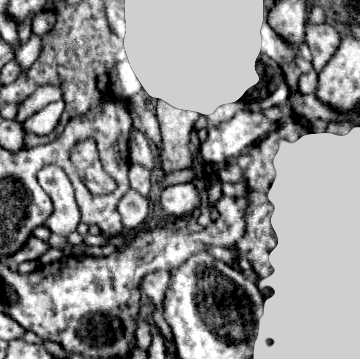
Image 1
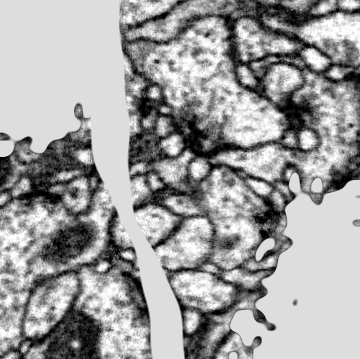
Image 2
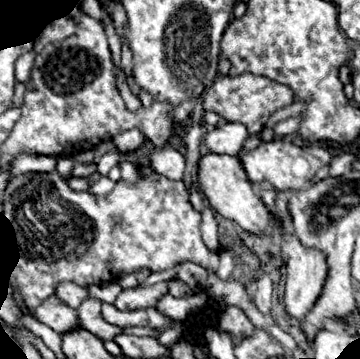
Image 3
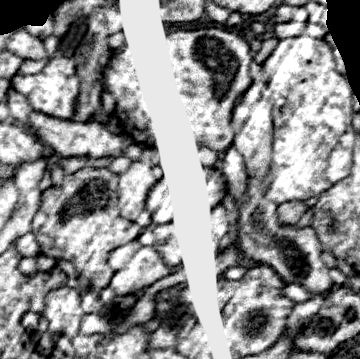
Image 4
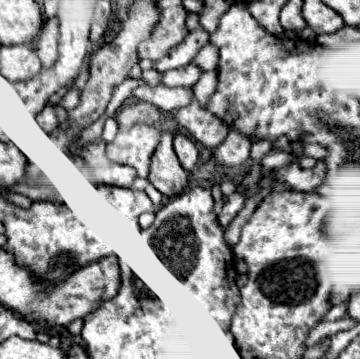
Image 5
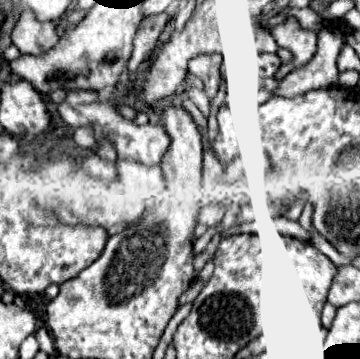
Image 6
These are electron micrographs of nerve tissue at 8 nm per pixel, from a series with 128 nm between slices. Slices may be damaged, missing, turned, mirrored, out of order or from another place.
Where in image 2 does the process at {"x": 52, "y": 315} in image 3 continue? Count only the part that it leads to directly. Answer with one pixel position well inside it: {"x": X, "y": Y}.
{"x": 250, "y": 42}

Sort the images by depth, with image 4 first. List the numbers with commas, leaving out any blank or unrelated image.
4, 2, 5, 6, 3, 1

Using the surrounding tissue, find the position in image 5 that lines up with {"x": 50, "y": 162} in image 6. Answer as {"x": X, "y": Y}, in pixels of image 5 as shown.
{"x": 21, "y": 198}

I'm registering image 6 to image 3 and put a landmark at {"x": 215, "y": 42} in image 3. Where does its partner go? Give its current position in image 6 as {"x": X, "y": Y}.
{"x": 93, "y": 270}

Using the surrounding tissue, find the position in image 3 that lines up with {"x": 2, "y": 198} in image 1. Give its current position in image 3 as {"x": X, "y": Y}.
{"x": 62, "y": 235}

